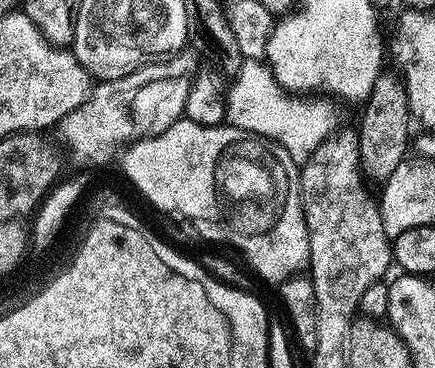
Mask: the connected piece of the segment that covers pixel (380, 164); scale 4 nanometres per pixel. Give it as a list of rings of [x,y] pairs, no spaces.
[[[388,71],[380,73],[365,101],[361,123],[357,125],[359,164],[364,176],[371,181],[372,179],[386,181],[393,173],[393,169],[397,169],[397,165],[405,161],[411,145],[411,134],[409,135],[411,114],[408,109],[408,95],[405,93],[400,76],[396,72],[393,73],[388,73]]]

